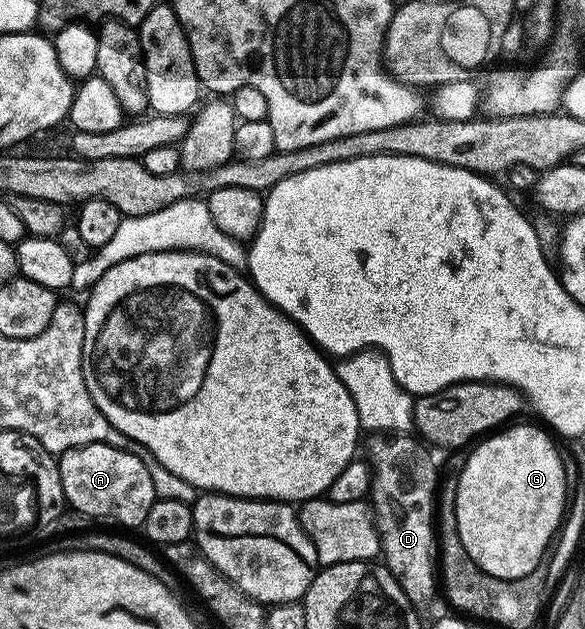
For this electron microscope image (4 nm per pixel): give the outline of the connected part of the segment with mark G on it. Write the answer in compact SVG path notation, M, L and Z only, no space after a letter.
M519 423L480 439L466 453L457 482L455 513L457 526L463 529L463 544L495 576L532 572L548 555L569 504L560 449L551 441L552 433L538 423Z

